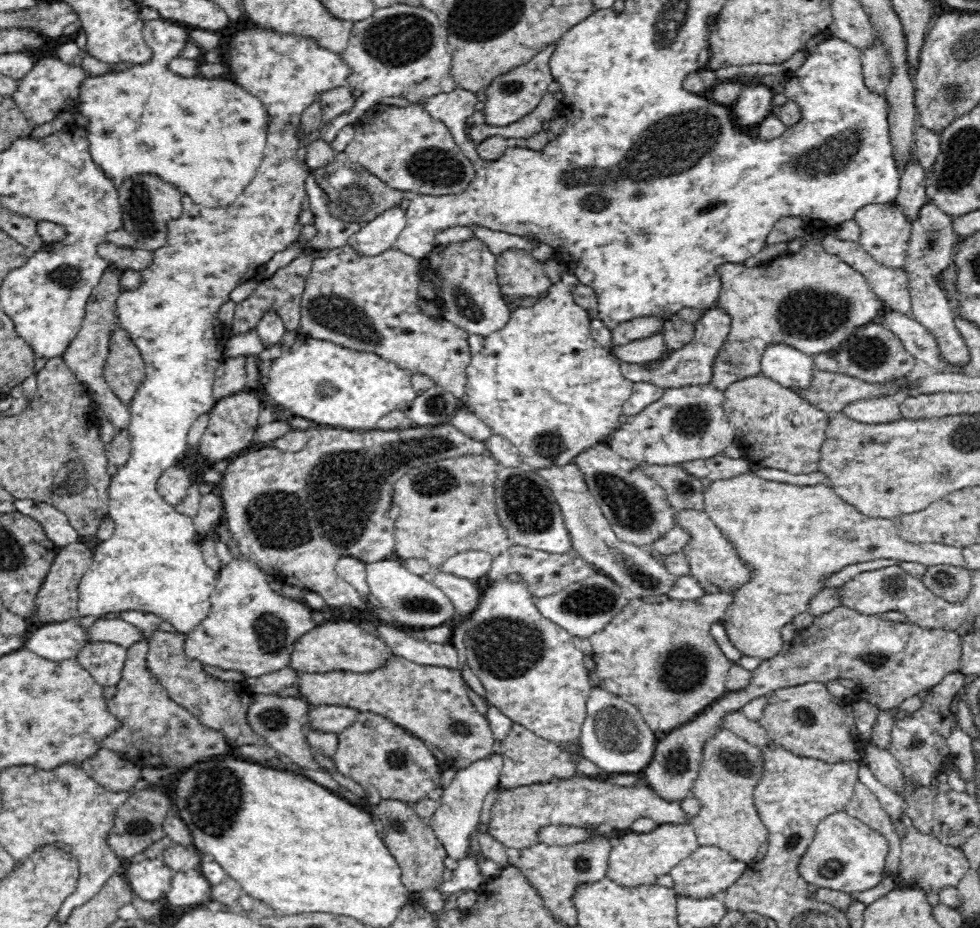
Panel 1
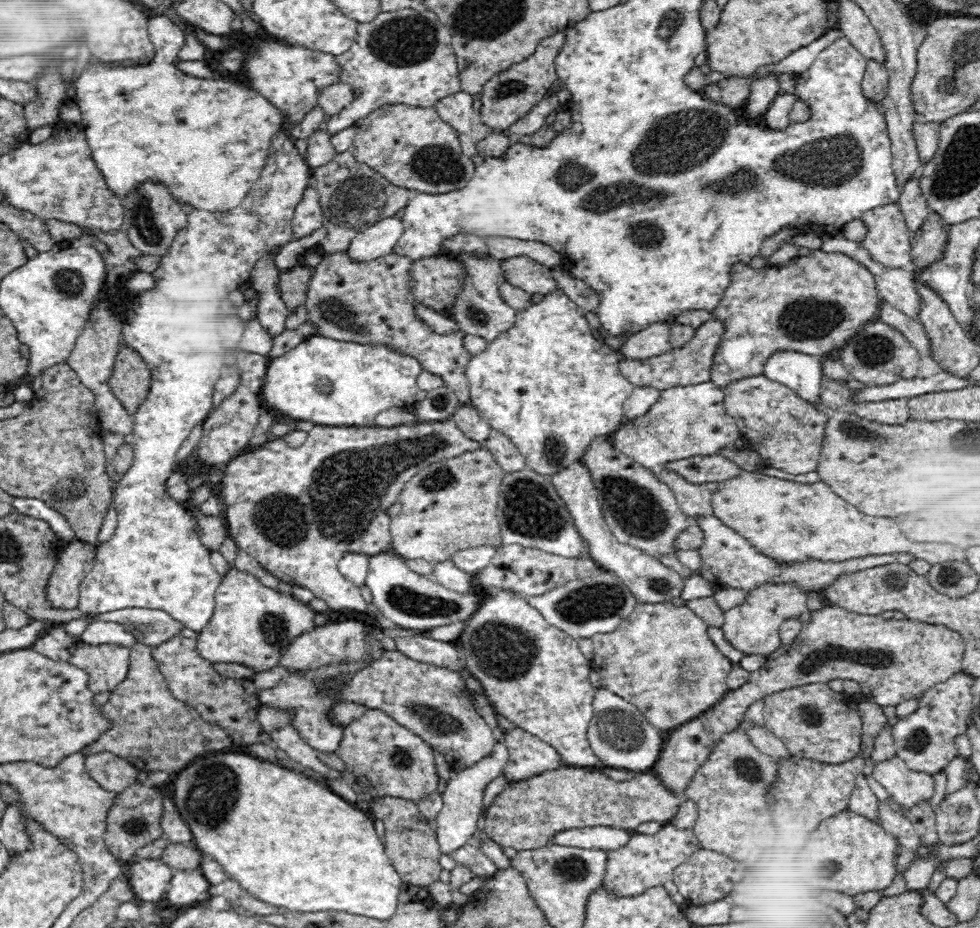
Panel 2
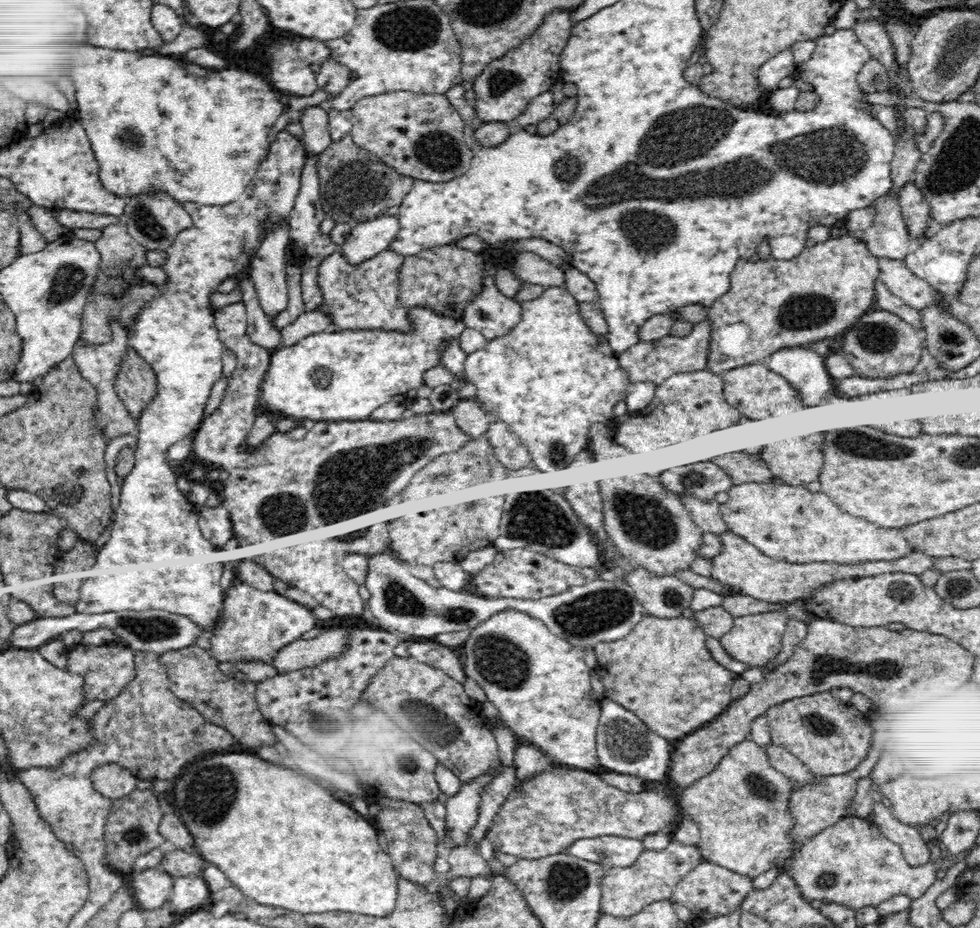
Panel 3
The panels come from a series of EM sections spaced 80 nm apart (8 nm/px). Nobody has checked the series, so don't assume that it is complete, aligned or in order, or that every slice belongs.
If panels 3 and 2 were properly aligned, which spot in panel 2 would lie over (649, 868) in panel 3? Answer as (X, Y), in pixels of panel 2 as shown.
(647, 856)

